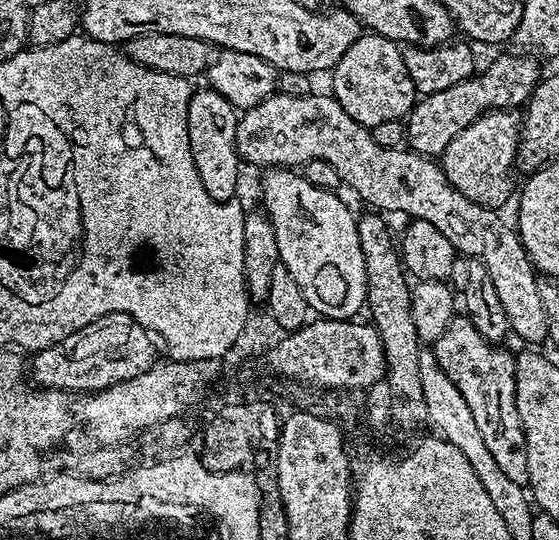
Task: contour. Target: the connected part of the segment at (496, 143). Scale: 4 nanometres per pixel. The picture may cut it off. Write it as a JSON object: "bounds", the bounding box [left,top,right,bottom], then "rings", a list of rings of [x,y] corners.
{"bounds":[438,110,522,201],"rings":[[[491,110],[481,114],[462,129],[438,156],[439,166],[449,184],[453,184],[468,200],[487,201],[498,188],[499,172],[506,171],[508,163],[517,159],[518,133],[522,124],[506,111]]]}

